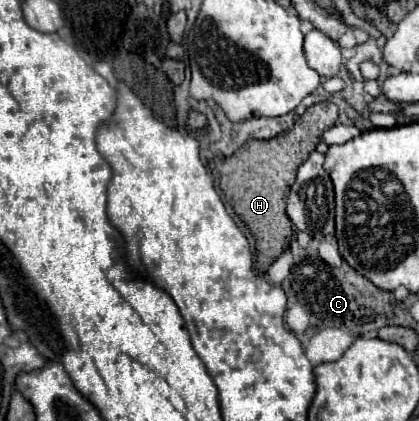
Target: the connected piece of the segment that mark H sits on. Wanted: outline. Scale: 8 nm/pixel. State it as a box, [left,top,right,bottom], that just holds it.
[212,102,338,274]

